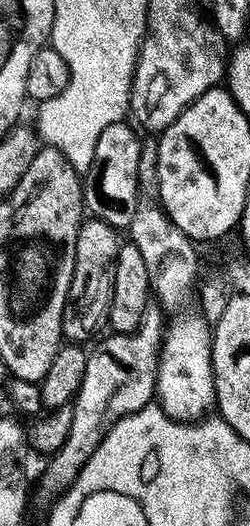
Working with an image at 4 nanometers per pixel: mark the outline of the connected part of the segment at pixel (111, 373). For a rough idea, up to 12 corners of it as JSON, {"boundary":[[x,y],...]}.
{"boundary":[[150,308],[135,334],[89,353],[70,432],[36,494],[51,505],[118,420],[156,393],[165,326]]}

